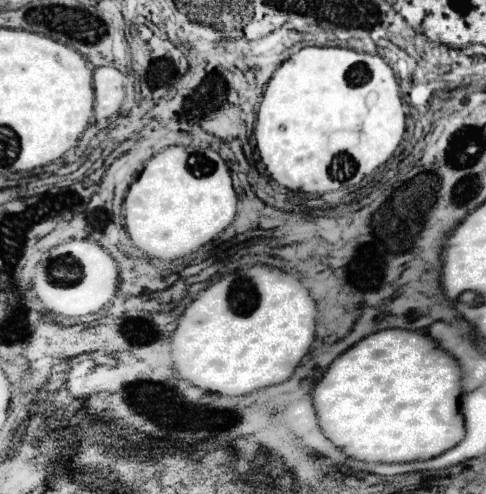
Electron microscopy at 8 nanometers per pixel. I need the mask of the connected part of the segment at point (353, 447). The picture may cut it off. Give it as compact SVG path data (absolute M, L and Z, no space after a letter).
M382 330L382 332L366 336L364 340L354 344L350 350L346 350L342 356L338 356L330 364L330 368L326 370L322 380L314 386L312 398L314 398L314 408L316 408L316 414L318 414L318 422L320 422L322 432L346 456L350 456L354 460L360 460L360 462L370 462L370 464L378 464L378 462L416 462L416 460L430 460L432 456L440 456L442 452L446 452L448 448L454 448L464 438L464 416L460 414L460 404L458 404L460 394L462 394L460 378L462 378L462 372L460 372L458 362L446 350L442 350L434 340L430 340L430 336L418 334L414 330Z

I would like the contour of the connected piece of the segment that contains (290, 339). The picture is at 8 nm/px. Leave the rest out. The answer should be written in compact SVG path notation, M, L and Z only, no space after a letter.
M246 266L212 282L184 310L172 334L176 372L204 392L244 396L286 382L316 336L316 302L302 280L270 266Z

